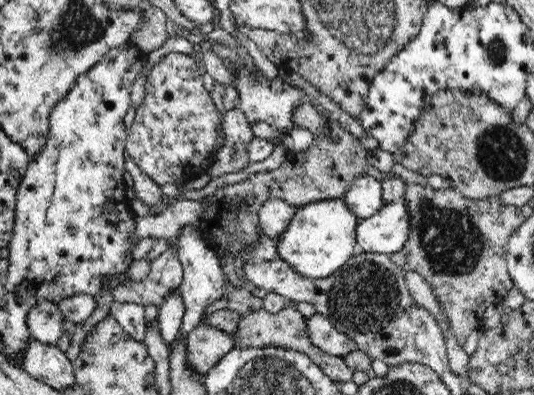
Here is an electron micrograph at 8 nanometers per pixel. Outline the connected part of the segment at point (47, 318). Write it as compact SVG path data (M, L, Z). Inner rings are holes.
M50 301L39 302L27 316L30 335L35 340L57 348L64 332L65 317L58 304Z

